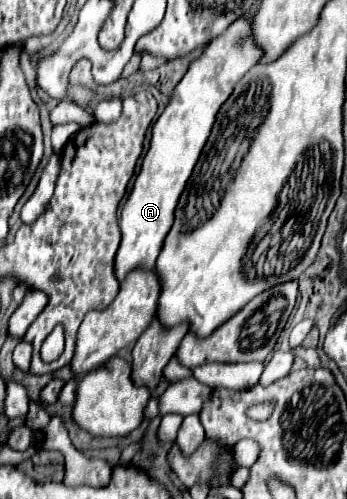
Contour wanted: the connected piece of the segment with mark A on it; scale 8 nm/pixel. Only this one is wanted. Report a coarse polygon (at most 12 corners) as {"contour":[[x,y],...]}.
{"contour":[[238,18],[152,126],[114,272],[150,270],[220,106],[260,60]]}

